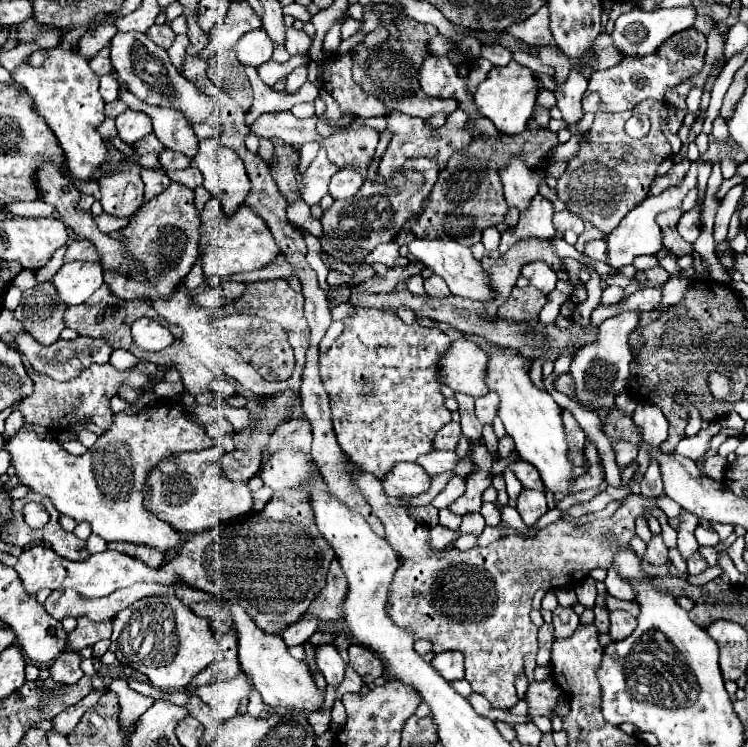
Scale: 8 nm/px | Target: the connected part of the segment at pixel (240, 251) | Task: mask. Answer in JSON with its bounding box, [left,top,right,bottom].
[202,205,280,277]

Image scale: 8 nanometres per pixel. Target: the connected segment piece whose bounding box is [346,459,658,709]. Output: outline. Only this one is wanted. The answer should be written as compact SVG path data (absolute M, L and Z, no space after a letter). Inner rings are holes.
M350 459L346 461L348 469L352 471L352 477L356 479L356 483L364 493L364 499L370 503L372 511L384 523L386 541L400 557L400 569L396 571L396 579L392 583L392 595L388 595L390 599L388 613L402 627L412 627L418 639L430 639L432 652L435 654L444 651L464 653L466 681L472 685L474 691L484 695L494 707L500 709L510 709L518 703L514 681L518 675L524 675L524 657L528 653L538 651L538 641L536 641L538 627L530 621L530 605L534 593L538 589L560 589L568 585L576 587L588 577L592 569L596 567L608 569L608 563L612 561L612 551L608 551L608 547L600 543L600 531L616 531L616 539L628 543L634 535L634 519L640 513L648 513L650 507L658 507L656 497L628 495L622 507L610 519L604 521L592 521L576 527L564 519L558 519L556 523L538 531L532 539L526 539L522 535L508 535L486 547L474 547L470 551L458 551L458 549L434 551L430 547L430 535L428 535L430 529L416 523L402 505L392 505L388 501L388 495L380 479L372 479L372 475L360 475L360 471L352 467Z

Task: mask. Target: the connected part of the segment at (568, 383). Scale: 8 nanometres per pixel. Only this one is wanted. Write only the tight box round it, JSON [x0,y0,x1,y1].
[554,373,572,395]

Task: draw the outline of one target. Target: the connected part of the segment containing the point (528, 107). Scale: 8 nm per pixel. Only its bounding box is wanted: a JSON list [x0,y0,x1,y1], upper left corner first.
[474,61,538,135]

